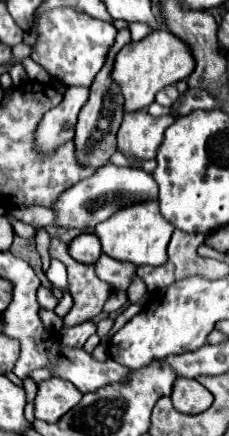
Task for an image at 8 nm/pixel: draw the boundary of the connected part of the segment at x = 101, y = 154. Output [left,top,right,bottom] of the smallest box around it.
[74,29,130,167]

